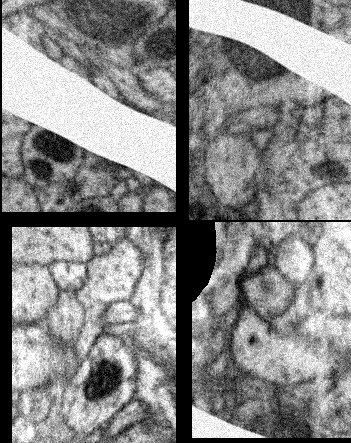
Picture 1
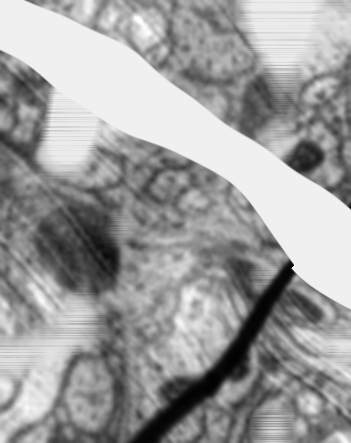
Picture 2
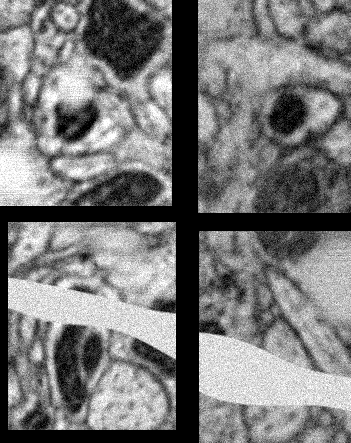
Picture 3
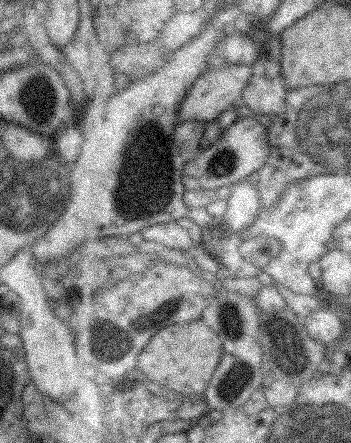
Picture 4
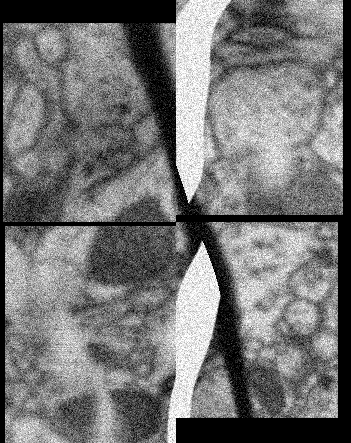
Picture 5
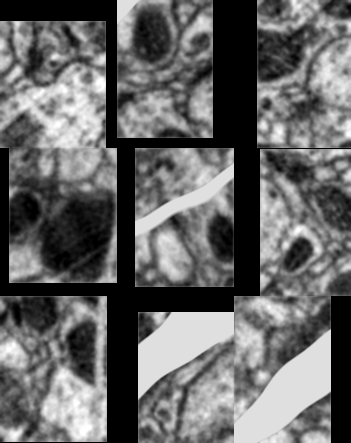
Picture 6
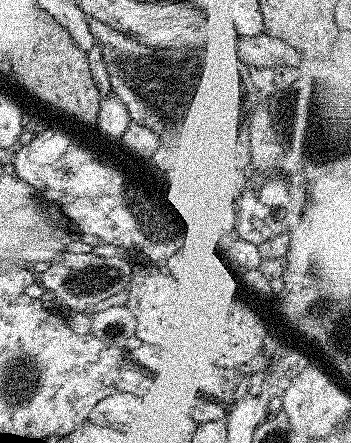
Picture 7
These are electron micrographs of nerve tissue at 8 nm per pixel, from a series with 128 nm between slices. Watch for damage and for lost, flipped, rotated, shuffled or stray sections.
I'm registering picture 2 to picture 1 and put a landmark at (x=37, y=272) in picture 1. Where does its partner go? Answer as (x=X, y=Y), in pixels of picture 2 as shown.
(x=237, y=46)

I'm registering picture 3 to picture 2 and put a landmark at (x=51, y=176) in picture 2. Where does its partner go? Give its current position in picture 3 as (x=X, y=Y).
(x=318, y=129)

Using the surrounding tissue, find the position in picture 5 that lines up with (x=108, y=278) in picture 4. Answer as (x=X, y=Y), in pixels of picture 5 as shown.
(x=116, y=350)

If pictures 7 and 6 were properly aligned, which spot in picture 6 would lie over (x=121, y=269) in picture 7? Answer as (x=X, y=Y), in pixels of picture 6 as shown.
(x=318, y=190)

